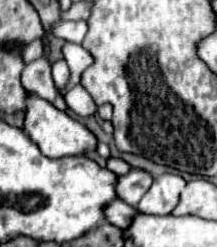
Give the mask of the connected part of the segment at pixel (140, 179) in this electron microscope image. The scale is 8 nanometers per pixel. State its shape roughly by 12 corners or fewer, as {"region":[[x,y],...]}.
{"region":[[140,168],[120,176],[116,192],[135,208],[154,176]]}

